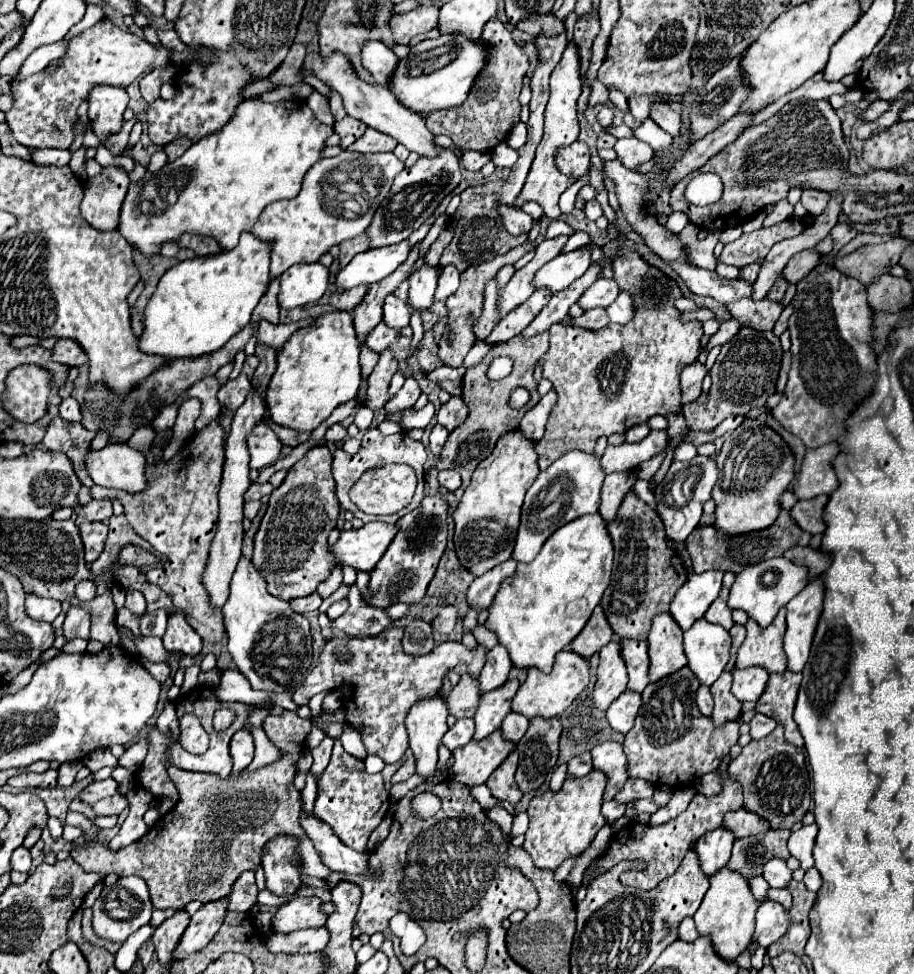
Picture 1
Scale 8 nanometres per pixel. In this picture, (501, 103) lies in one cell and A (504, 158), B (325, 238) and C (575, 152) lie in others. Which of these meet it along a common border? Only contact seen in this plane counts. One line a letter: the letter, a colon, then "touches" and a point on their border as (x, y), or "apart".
A: touches (496, 145)
B: apart
C: apart

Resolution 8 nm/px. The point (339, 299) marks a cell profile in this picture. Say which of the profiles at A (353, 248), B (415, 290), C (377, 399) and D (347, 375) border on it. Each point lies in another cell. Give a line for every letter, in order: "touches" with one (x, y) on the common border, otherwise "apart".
A: apart
B: apart
C: apart
D: touches (343, 310)

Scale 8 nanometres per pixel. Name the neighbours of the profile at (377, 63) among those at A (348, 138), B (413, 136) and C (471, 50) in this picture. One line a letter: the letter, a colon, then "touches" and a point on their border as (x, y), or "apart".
A: apart
B: touches (379, 84)
C: touches (392, 72)

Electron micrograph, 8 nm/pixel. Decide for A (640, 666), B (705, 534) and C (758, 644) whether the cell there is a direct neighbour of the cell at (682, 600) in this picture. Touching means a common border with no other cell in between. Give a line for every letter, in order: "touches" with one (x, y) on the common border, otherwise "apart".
A: apart
B: touches (707, 571)
C: apart

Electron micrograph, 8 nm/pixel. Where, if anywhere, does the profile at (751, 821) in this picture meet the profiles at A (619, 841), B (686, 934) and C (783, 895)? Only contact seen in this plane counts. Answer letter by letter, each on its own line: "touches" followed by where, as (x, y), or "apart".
A: touches (727, 813)
B: apart
C: apart

